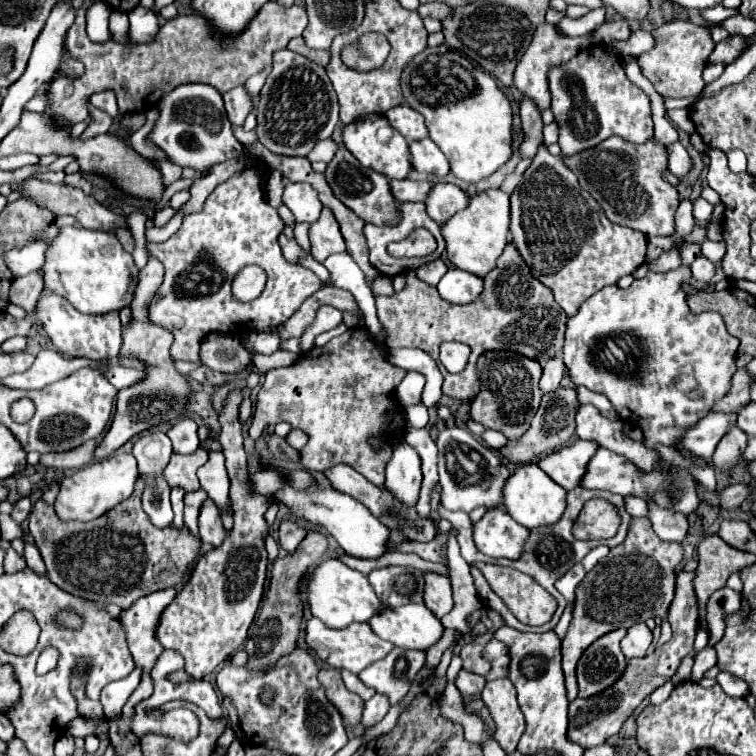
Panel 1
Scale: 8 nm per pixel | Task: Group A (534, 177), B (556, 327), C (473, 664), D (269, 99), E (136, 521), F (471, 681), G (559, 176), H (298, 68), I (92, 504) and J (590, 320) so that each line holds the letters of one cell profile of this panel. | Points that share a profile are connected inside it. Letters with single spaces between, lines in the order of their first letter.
A G
B
C
D H
E
F
I
J

